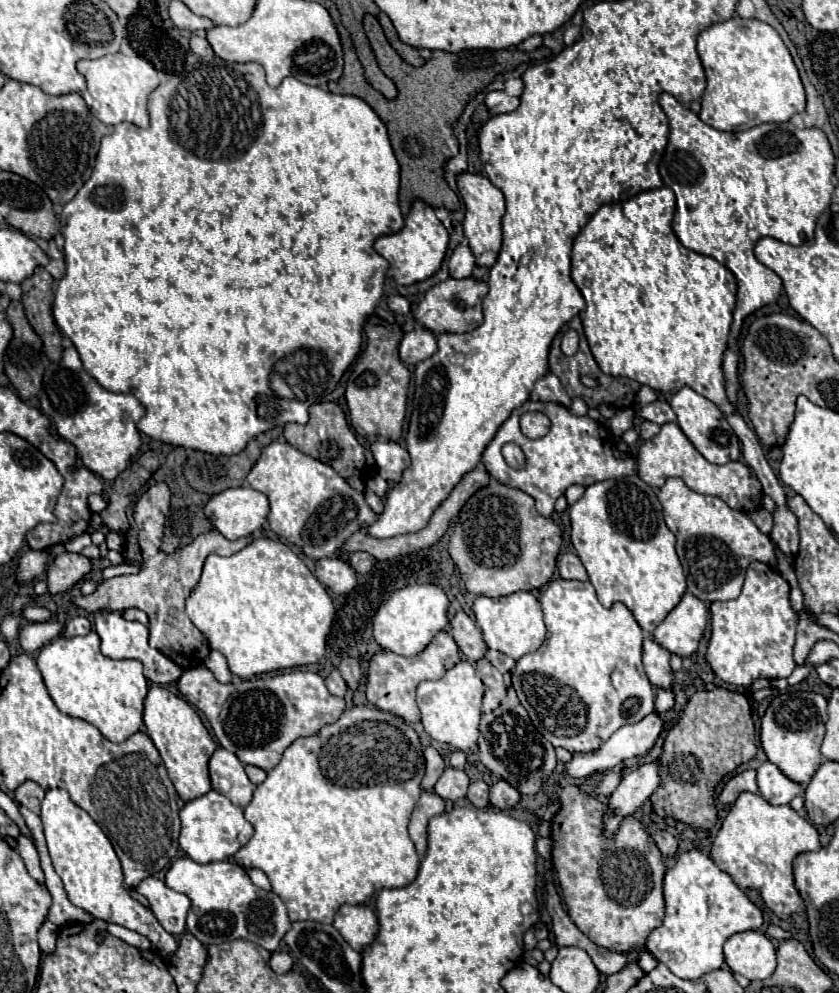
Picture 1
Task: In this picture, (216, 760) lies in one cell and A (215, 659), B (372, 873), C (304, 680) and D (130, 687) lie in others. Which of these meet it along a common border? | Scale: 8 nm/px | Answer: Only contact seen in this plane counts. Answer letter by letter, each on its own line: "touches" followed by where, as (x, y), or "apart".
A: apart
B: touches (251, 797)
C: touches (233, 754)
D: apart

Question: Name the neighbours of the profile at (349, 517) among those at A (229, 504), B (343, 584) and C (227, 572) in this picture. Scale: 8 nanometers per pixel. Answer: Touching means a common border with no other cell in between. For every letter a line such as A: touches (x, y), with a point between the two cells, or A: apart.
A: touches (265, 496)
B: touches (343, 560)
C: touches (291, 546)

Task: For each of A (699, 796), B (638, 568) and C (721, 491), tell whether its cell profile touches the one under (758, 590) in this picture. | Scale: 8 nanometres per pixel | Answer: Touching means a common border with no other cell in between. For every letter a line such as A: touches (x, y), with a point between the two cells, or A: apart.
A: touches (730, 686)
B: apart
C: apart

